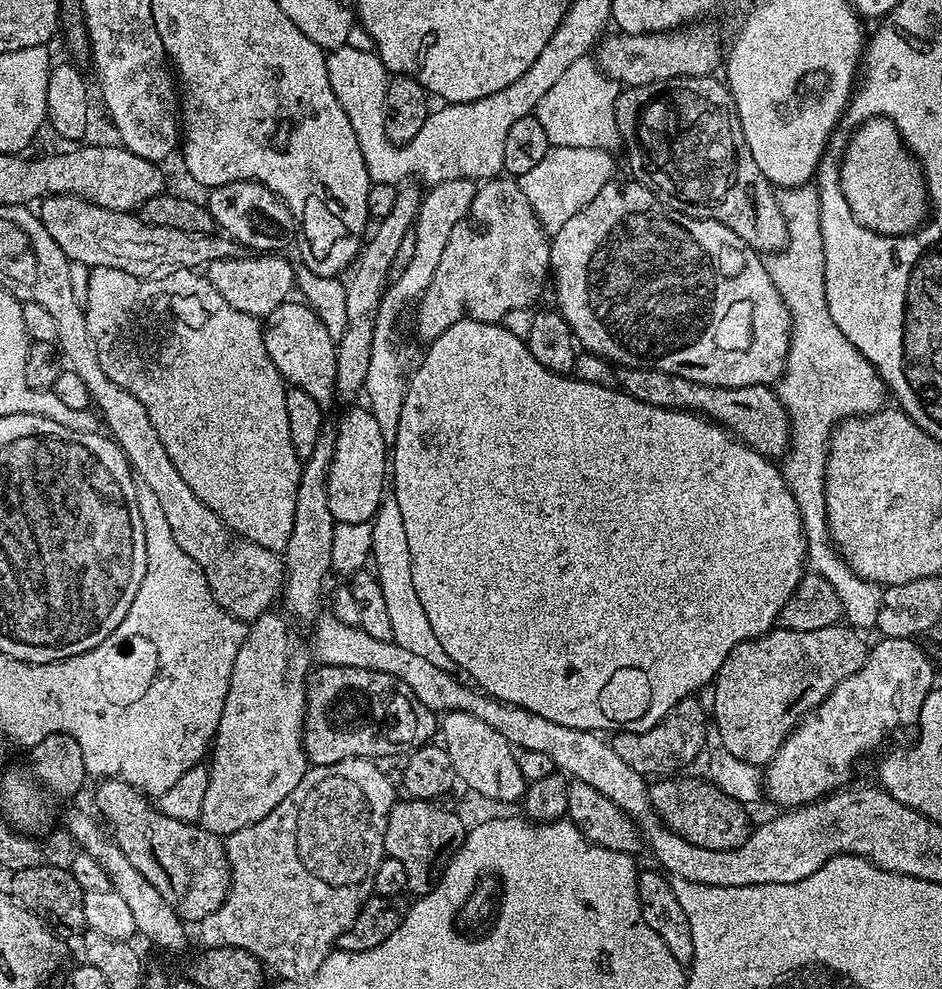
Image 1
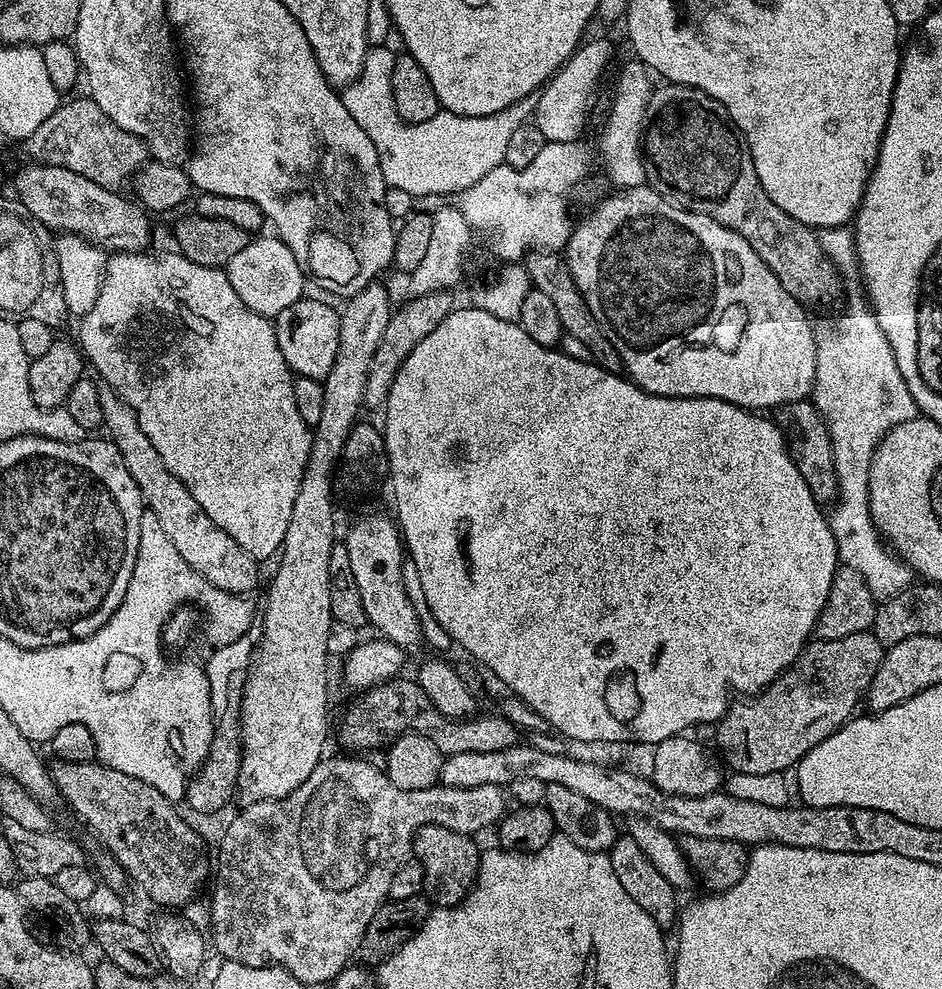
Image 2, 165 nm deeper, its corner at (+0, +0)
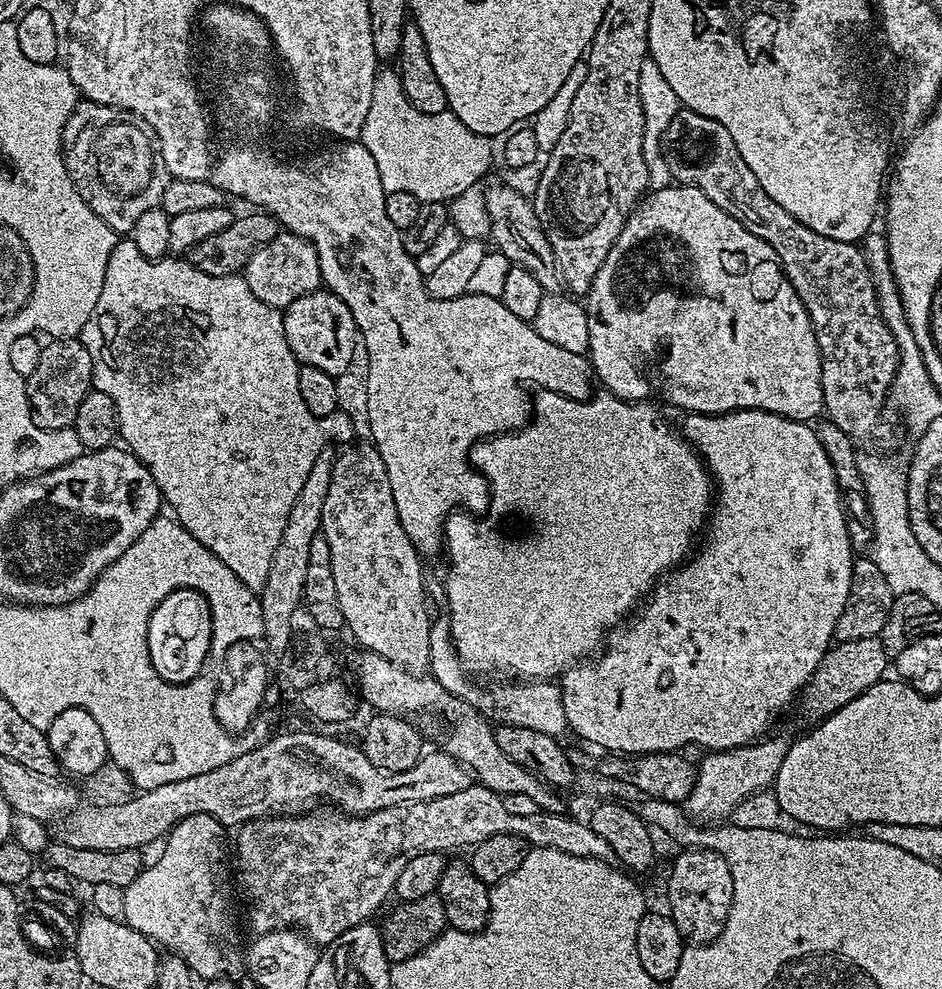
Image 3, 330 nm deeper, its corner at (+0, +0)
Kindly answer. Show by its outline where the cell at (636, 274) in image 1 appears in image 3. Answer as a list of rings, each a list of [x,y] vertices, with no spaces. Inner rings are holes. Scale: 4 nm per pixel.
[[[669,186],[645,195],[642,203],[637,207],[635,212],[628,215],[628,221],[622,226],[622,234],[618,234],[618,238],[614,242],[614,246],[610,246],[610,254],[606,254],[606,262],[602,262],[602,266],[598,270],[598,274],[594,274],[594,282],[590,286],[586,297],[586,311],[588,313],[588,321],[590,322],[590,346],[586,353],[590,367],[594,373],[595,379],[600,380],[607,391],[614,393],[620,400],[629,402],[644,402],[649,399],[648,396],[652,392],[652,388],[657,388],[670,403],[676,408],[684,408],[685,413],[701,412],[707,416],[713,414],[721,416],[727,412],[741,412],[747,408],[757,408],[763,412],[773,412],[779,416],[785,416],[791,420],[802,420],[812,422],[817,419],[816,415],[824,412],[824,395],[822,394],[822,362],[820,361],[820,351],[818,350],[818,342],[816,335],[812,329],[810,318],[806,314],[806,306],[802,306],[802,302],[798,298],[798,294],[794,290],[794,286],[790,286],[790,282],[786,278],[784,268],[780,264],[780,260],[776,257],[776,252],[770,246],[766,246],[766,242],[762,242],[762,238],[754,238],[754,234],[750,234],[750,230],[746,230],[746,226],[742,226],[742,222],[738,222],[734,218],[730,218],[730,214],[726,214],[718,206],[714,206],[714,202],[710,202],[710,198],[706,198],[706,194],[702,194],[702,190],[690,188],[687,186]]]

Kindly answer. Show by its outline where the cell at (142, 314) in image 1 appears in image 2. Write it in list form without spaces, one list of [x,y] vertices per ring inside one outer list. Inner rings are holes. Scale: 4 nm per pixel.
[[[117,252],[109,255],[104,262],[104,276],[100,280],[100,289],[98,290],[98,298],[94,302],[91,310],[84,315],[79,321],[80,323],[80,340],[78,339],[78,347],[86,357],[87,363],[96,367],[95,375],[109,388],[113,388],[118,393],[121,400],[127,402],[130,410],[134,410],[134,414],[138,418],[138,426],[142,426],[142,434],[146,434],[146,438],[150,438],[151,445],[154,450],[158,450],[158,454],[162,454],[162,462],[166,462],[166,470],[170,470],[170,474],[174,474],[174,478],[178,478],[178,482],[182,482],[182,486],[186,486],[186,490],[190,490],[190,494],[194,494],[194,502],[198,502],[198,506],[202,506],[202,510],[206,514],[206,518],[210,518],[210,522],[214,522],[214,526],[218,526],[222,530],[226,530],[226,534],[230,534],[230,538],[234,538],[234,542],[238,542],[238,546],[242,546],[242,550],[246,550],[246,554],[250,554],[253,561],[260,562],[267,556],[275,557],[280,551],[280,547],[284,545],[286,538],[286,526],[290,526],[290,514],[294,511],[294,498],[298,498],[298,486],[302,486],[302,474],[306,470],[306,462],[310,458],[310,446],[312,445],[313,429],[302,418],[302,414],[298,414],[298,402],[294,402],[294,386],[292,385],[294,373],[288,367],[286,358],[282,358],[282,350],[278,350],[278,338],[276,337],[275,323],[269,317],[262,314],[254,314],[254,310],[250,310],[250,306],[246,306],[246,302],[242,302],[242,298],[238,298],[238,294],[234,294],[234,286],[230,286],[230,278],[224,268],[207,268],[206,266],[198,266],[194,262],[190,262],[186,257],[179,254],[173,256],[160,256],[155,260],[154,257],[148,256],[144,252]]]

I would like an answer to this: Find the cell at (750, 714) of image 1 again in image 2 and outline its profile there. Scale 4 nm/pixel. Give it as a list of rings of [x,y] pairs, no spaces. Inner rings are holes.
[[[870,630],[859,632],[858,634],[846,634],[846,638],[842,638],[841,640],[822,640],[816,638],[805,644],[803,650],[798,654],[798,658],[777,680],[767,684],[761,692],[749,695],[747,698],[733,699],[727,711],[720,720],[717,721],[714,731],[716,731],[716,742],[723,756],[721,756],[723,763],[726,766],[728,764],[733,773],[741,772],[742,774],[750,774],[752,776],[758,774],[774,774],[775,772],[784,774],[787,773],[787,768],[788,771],[795,769],[796,765],[800,763],[801,758],[810,750],[814,750],[814,746],[818,746],[818,742],[822,742],[830,734],[834,734],[841,726],[848,723],[850,717],[857,711],[857,709],[855,710],[856,703],[858,703],[859,700],[861,703],[862,697],[867,693],[870,682],[878,670],[878,666],[883,662],[885,651],[885,645],[880,644],[878,638]]]

